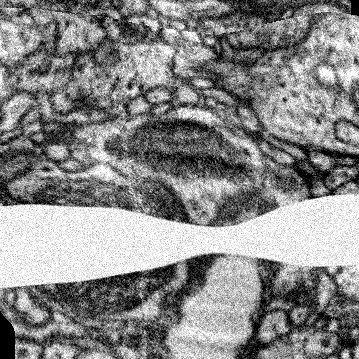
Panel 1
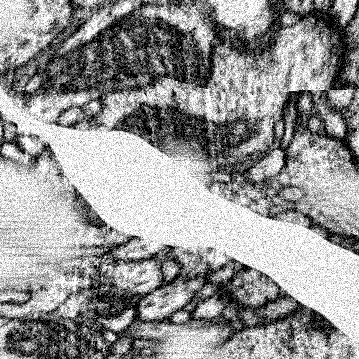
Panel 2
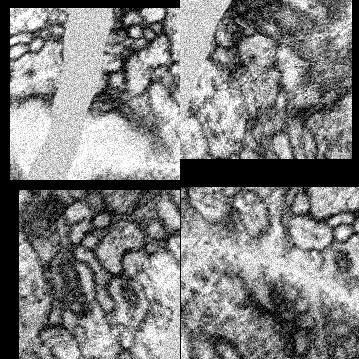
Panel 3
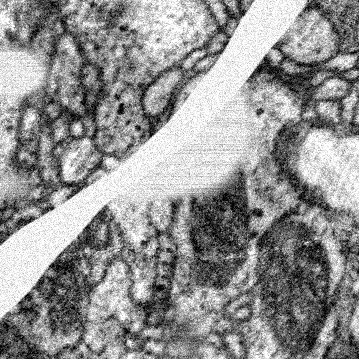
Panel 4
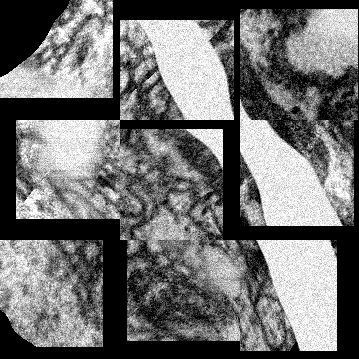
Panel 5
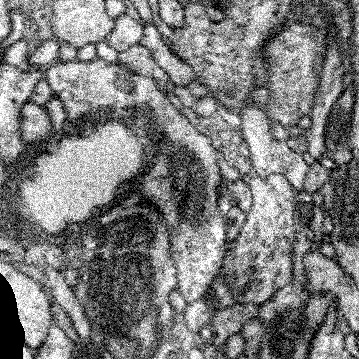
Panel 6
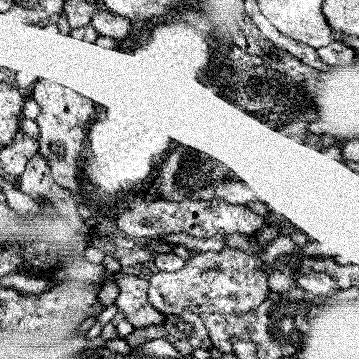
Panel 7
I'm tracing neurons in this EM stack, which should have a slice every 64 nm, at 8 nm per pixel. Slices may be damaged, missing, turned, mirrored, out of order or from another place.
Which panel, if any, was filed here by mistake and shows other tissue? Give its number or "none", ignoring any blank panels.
none

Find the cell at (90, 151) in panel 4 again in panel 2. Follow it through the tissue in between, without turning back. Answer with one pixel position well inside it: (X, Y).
(162, 303)

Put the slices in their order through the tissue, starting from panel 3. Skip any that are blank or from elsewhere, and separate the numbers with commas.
3, 7, 6, 1, 5, 4, 2

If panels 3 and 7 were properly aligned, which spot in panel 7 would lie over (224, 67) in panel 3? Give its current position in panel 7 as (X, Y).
(195, 251)

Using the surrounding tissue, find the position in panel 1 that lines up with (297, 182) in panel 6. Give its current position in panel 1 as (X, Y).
(169, 37)

